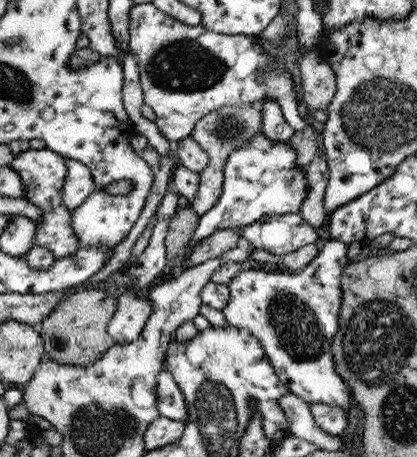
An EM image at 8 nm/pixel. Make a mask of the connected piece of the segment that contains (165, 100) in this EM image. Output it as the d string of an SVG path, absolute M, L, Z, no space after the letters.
M151 3L135 4L130 8L130 51L136 55L140 72L143 102L154 111L154 124L166 140L175 144L178 140L191 136L196 122L212 110L222 106L252 106L252 102L265 100L266 96L276 98L281 106L284 119L294 132L306 128L309 122L304 121L298 112L298 98L294 91L294 82L286 74L286 66L278 56L267 52L255 37L214 33L202 24L188 26L157 10Z

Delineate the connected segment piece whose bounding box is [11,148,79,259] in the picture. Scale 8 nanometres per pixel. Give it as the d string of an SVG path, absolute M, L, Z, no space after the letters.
M30 148L26 152L15 155L11 164L12 169L22 179L22 185L26 187L27 192L24 192L26 199L42 209L43 220L37 226L32 247L46 247L57 259L72 256L79 248L78 238L70 225L72 211L62 204L62 185L64 185L68 165L69 161L62 155L47 148Z

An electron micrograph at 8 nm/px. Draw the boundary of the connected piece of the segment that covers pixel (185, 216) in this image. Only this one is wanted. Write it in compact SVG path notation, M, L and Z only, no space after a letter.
M190 207L182 209L174 214L171 224L165 236L165 246L167 257L170 262L172 258L177 258L182 253L188 240L194 236L194 230L198 227L199 217Z

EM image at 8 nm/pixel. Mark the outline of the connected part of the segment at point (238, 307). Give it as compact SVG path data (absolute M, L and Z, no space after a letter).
M330 239L316 254L316 258L300 271L292 272L282 268L277 271L252 268L242 270L227 284L231 300L221 311L230 325L249 330L254 337L258 338L275 373L282 384L288 387L289 392L299 396L309 405L314 402L326 403L342 407L344 411L349 412L350 389L336 370L332 348L330 348L335 331L338 331L343 295L342 271L350 261L346 254L347 250L346 243Z

